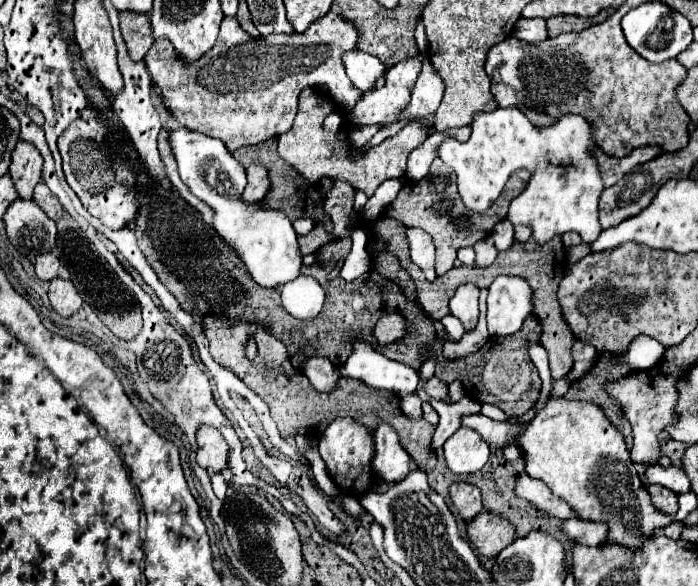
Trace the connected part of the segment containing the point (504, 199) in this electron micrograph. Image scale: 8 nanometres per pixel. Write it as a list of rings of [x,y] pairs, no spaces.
[[[434,160],[426,178],[422,178],[418,182],[406,182],[402,186],[400,194],[388,206],[386,214],[390,218],[396,218],[404,226],[418,226],[418,228],[422,228],[424,232],[428,232],[432,236],[432,242],[436,246],[436,274],[442,276],[454,266],[456,252],[460,248],[474,246],[478,240],[486,238],[492,232],[496,222],[506,218],[508,204],[512,202],[512,198],[516,198],[526,188],[528,180],[530,180],[530,172],[524,172],[524,170],[514,172],[510,176],[502,196],[484,214],[474,214],[474,212],[468,212],[464,208],[464,204],[462,204],[462,200],[458,196],[454,172],[450,172],[450,168],[446,168],[446,164],[442,164],[440,160]]]

